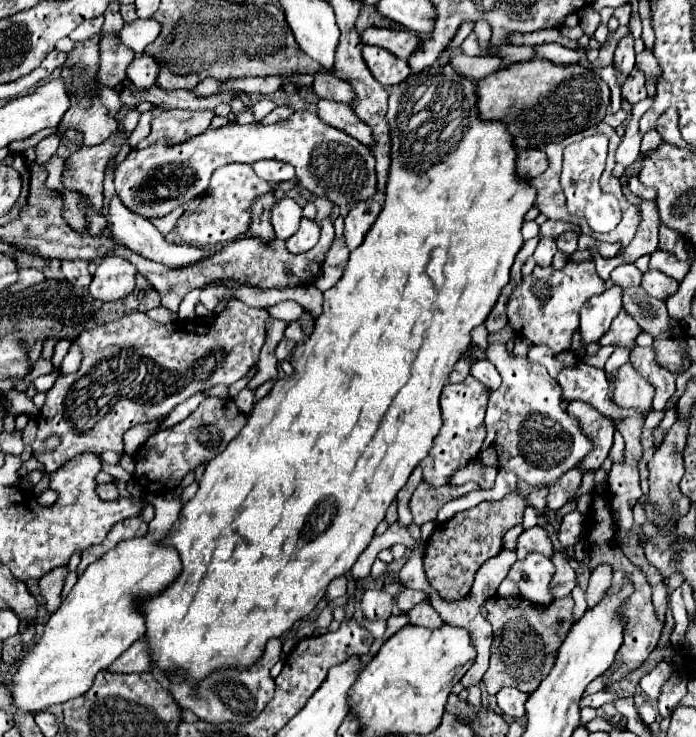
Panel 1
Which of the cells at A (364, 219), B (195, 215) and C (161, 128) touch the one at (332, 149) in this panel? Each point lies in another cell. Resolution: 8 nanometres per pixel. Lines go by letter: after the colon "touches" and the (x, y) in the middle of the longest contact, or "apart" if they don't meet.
A: touches (358, 202)
B: touches (213, 173)
C: touches (171, 144)

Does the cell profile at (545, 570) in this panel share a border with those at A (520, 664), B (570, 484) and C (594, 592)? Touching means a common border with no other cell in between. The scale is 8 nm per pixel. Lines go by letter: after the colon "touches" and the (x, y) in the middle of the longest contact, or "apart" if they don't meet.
A: touches (535, 603)
B: apart
C: apart

